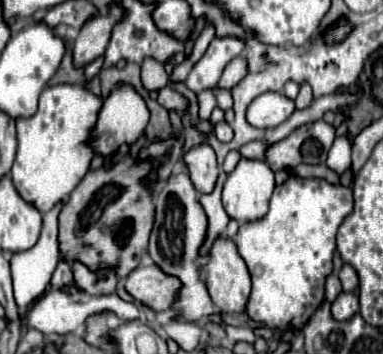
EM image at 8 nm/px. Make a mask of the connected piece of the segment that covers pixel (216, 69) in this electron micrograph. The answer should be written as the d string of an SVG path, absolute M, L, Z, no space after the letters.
M223 38L213 40L203 54L203 58L197 62L197 66L187 76L185 84L193 92L203 92L209 88L217 88L217 82L225 70L225 66L237 58L243 52L243 44L235 38Z

